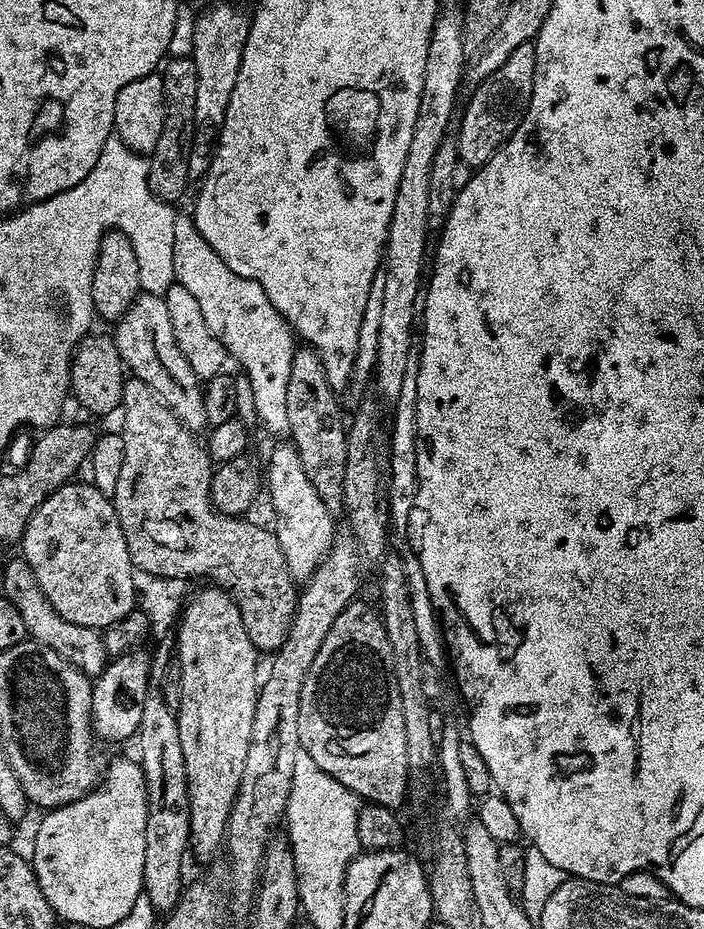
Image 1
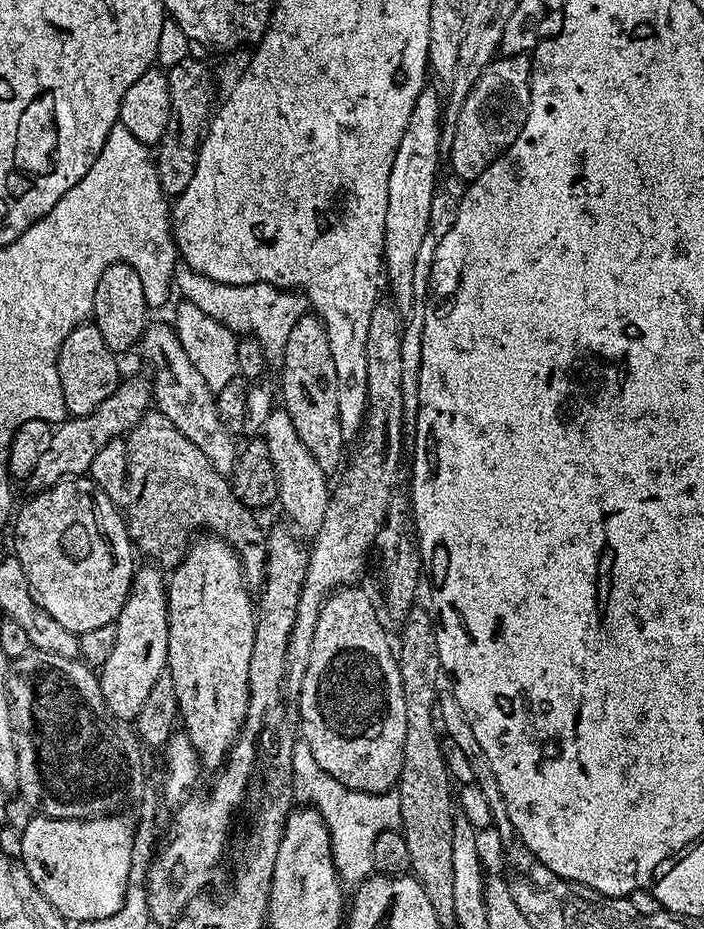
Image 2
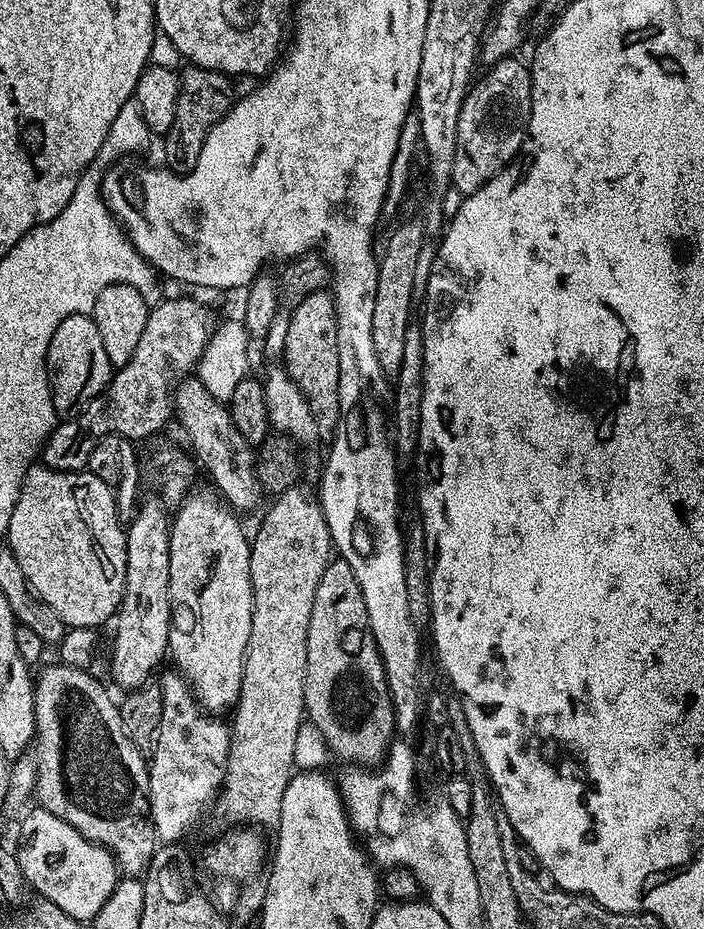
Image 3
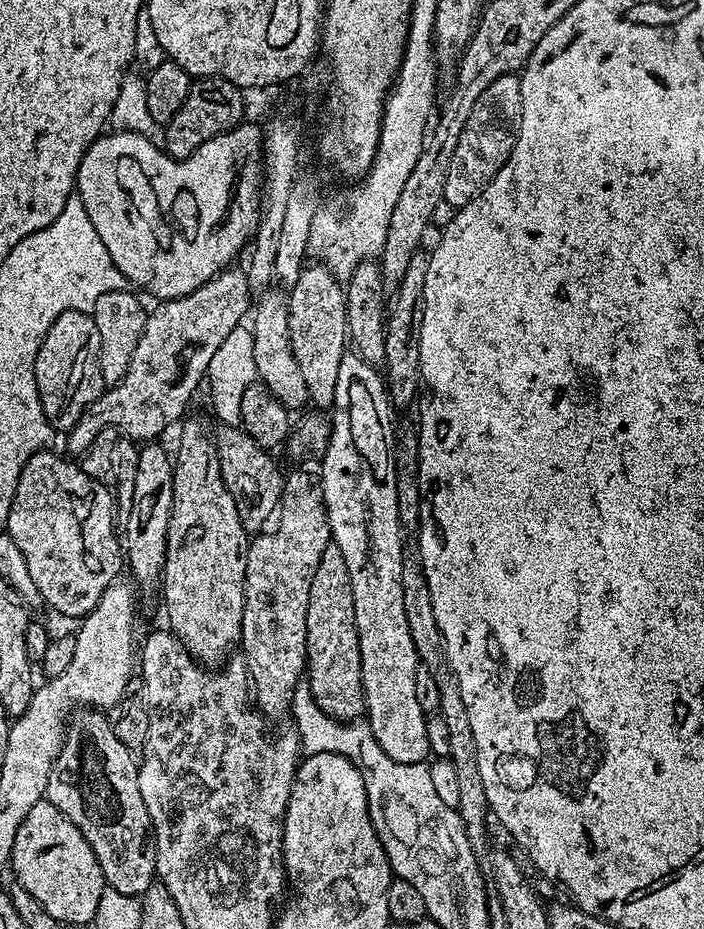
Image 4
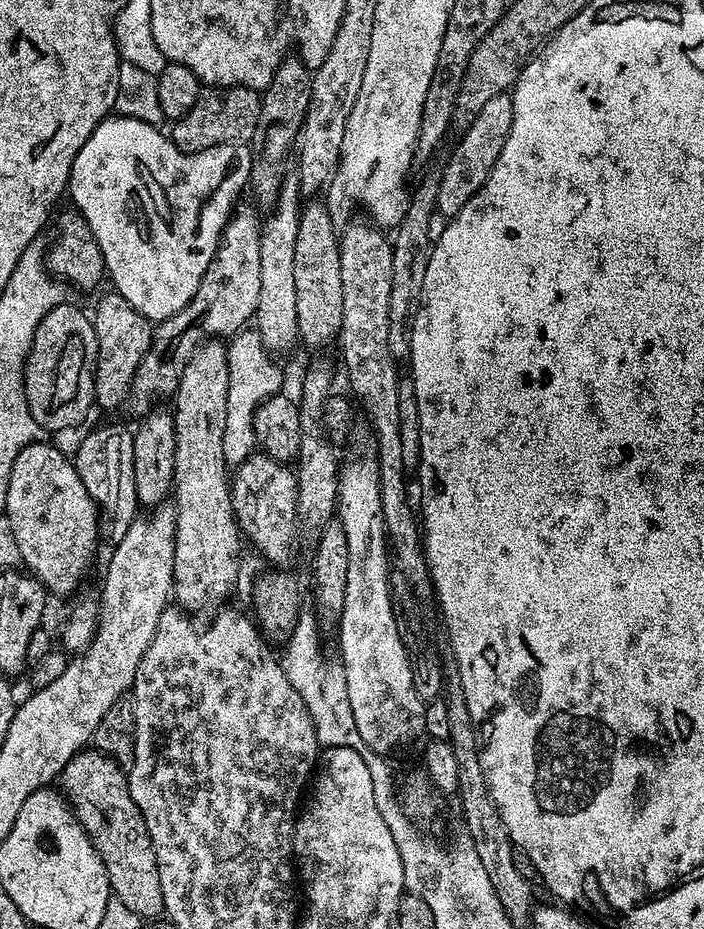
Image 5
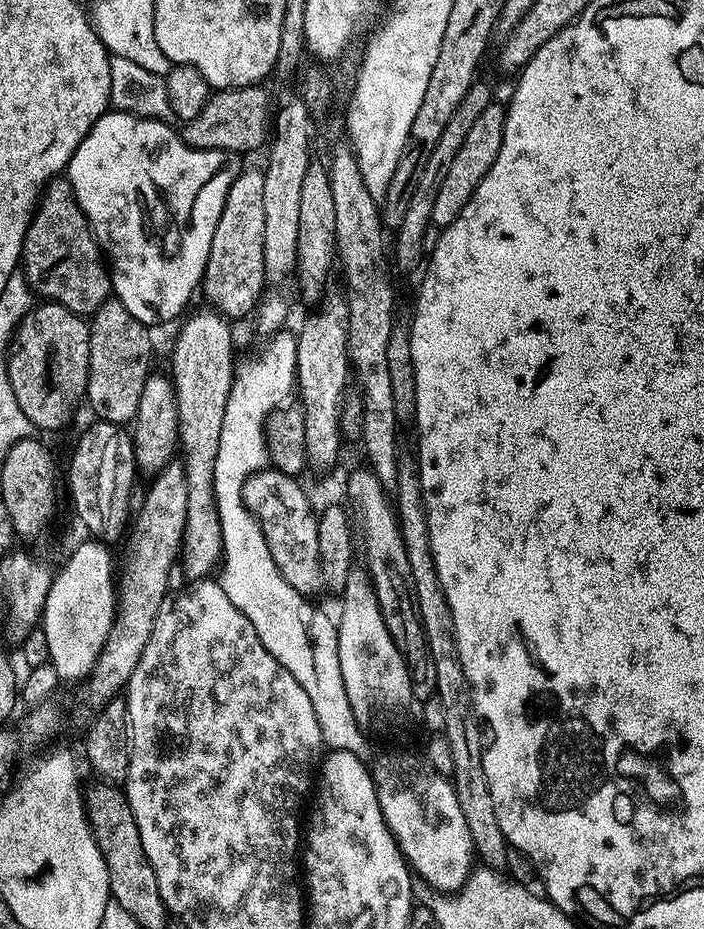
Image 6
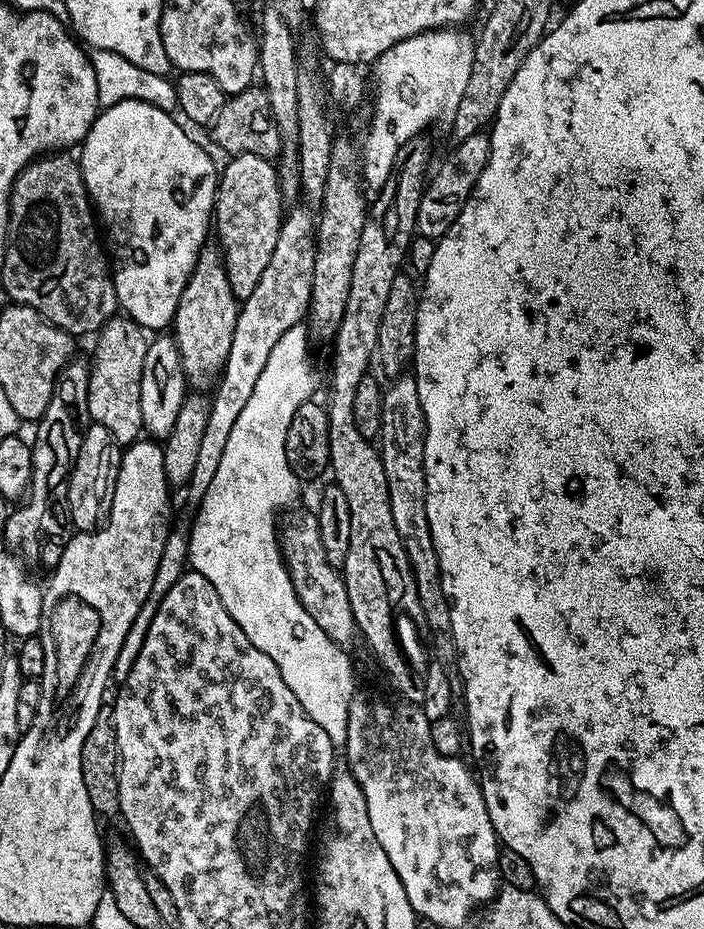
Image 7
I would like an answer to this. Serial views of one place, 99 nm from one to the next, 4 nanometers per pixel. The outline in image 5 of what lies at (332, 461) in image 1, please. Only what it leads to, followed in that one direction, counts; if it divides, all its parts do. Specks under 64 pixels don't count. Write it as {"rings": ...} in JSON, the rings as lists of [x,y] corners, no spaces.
{"rings":[[[312,198],[301,207],[298,222],[298,238],[294,246],[294,294],[298,306],[299,339],[312,348],[324,348],[335,341],[342,326],[342,262],[340,261],[340,238],[337,221],[328,212],[323,199]]]}

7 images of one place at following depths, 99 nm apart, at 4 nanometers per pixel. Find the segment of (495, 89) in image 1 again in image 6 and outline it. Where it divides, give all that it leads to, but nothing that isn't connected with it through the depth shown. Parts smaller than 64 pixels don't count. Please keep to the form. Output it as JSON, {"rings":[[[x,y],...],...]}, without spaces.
{"rings":[[[494,102],[482,110],[482,115],[475,120],[474,126],[466,133],[466,142],[462,142],[462,150],[450,162],[450,170],[446,178],[442,178],[442,186],[438,186],[438,194],[434,198],[434,210],[432,211],[432,223],[443,230],[449,228],[466,210],[466,202],[474,198],[474,190],[478,190],[478,182],[486,178],[490,166],[494,166],[494,158],[498,158],[498,150],[502,150],[502,134],[504,133],[504,117],[506,108],[503,103]]]}

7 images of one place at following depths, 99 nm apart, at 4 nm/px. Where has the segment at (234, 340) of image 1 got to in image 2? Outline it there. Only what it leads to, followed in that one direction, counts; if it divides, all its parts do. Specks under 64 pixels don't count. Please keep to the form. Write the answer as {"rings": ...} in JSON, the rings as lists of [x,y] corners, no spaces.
{"rings":[[[187,266],[177,267],[174,284],[187,303],[206,310],[210,318],[222,322],[232,332],[260,339],[268,358],[283,357],[286,338],[290,338],[294,322],[306,314],[306,300],[299,291],[275,288],[272,284],[223,284]]]}

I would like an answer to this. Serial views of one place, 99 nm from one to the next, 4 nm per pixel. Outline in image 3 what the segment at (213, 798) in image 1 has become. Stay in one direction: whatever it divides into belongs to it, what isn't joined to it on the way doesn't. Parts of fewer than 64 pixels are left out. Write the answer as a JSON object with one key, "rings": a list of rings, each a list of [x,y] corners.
{"rings":[[[189,491],[170,520],[170,606],[172,625],[168,631],[170,660],[188,681],[200,707],[209,714],[224,714],[240,699],[244,659],[250,642],[252,587],[250,586],[250,540],[235,520],[233,509],[215,491]]]}

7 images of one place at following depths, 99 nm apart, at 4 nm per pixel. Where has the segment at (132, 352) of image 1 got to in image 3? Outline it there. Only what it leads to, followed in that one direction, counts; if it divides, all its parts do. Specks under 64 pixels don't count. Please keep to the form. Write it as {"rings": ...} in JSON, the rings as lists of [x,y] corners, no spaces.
{"rings":[[[198,378],[181,380],[184,381],[181,384],[179,381],[174,388],[174,416],[175,419],[180,419],[180,424],[192,443],[191,451],[195,459],[202,468],[204,463],[209,478],[216,483],[215,491],[222,497],[223,503],[237,513],[250,511],[262,497],[262,489],[256,478],[253,445],[248,444],[242,434],[238,434],[238,426],[234,426],[227,407],[216,400],[214,394],[210,394],[210,390],[206,390]]]}

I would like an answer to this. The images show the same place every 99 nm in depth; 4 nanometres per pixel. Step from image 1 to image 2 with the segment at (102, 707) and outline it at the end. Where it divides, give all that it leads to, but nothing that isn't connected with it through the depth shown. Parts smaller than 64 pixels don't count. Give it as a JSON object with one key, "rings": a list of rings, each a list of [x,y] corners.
{"rings":[[[142,566],[135,569],[132,579],[132,588],[122,606],[121,614],[115,620],[116,641],[114,650],[110,650],[110,658],[106,658],[104,664],[99,665],[100,689],[106,706],[112,711],[112,715],[121,722],[135,721],[136,715],[146,706],[150,698],[150,690],[154,687],[159,674],[168,667],[168,594],[166,591],[166,576],[159,567]]]}

